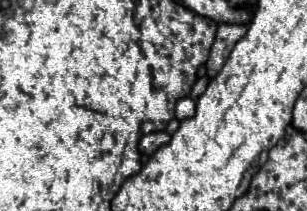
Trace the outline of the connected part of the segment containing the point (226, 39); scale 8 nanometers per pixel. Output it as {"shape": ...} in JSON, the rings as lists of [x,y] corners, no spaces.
{"shape":[[[219,24],[213,48],[211,48],[211,56],[207,60],[207,74],[209,78],[213,78],[225,64],[225,58],[231,54],[233,46],[243,38],[243,34],[247,32],[247,24]]]}

